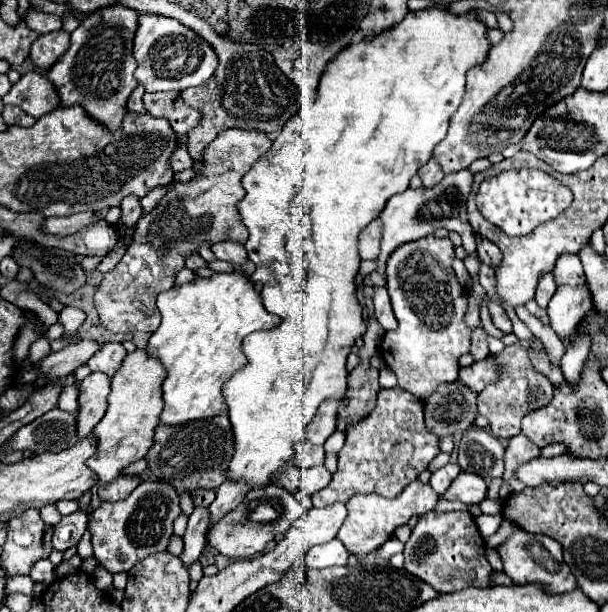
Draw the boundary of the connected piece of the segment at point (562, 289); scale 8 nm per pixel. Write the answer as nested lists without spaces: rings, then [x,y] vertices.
[[[560,285],[548,303],[552,329],[560,339],[570,337],[572,329],[592,311],[592,291],[588,285]]]

